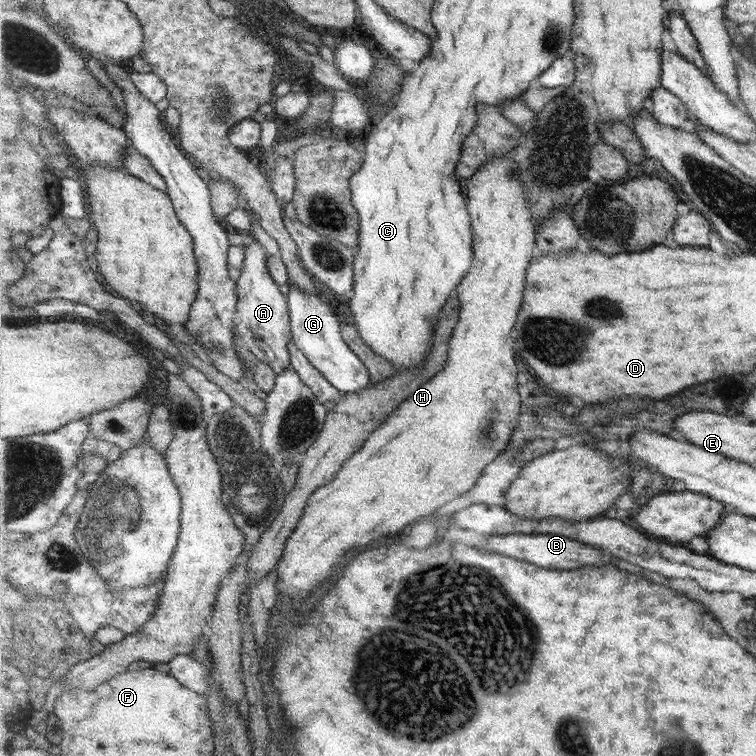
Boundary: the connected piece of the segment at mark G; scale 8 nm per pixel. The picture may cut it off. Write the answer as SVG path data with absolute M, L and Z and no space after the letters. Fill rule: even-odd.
M293 281L288 282L288 305L295 345L311 364L342 393L359 392L371 385L371 375L365 363L351 350L342 334L343 324L329 308L322 295L303 290Z

